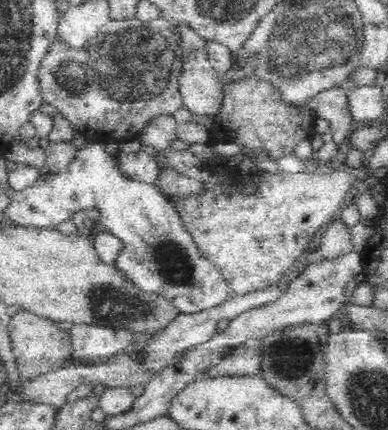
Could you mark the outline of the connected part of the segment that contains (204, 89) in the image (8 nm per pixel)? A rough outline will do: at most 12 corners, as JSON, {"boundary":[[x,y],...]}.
{"boundary":[[178,23],[185,66],[183,106],[204,116],[221,111],[224,84],[207,40]]}

